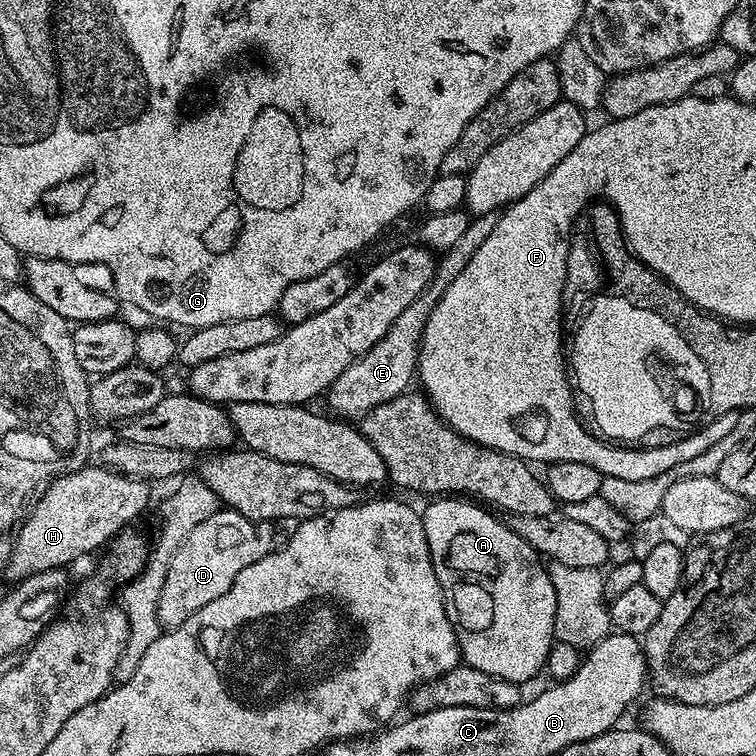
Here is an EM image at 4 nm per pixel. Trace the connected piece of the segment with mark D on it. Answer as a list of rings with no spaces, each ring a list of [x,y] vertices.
[[[218,510],[182,541],[180,549],[174,553],[171,560],[167,561],[168,573],[164,576],[164,586],[159,592],[160,601],[156,604],[159,623],[165,629],[171,630],[180,627],[195,612],[202,610],[202,606],[210,606],[210,602],[214,602],[214,598],[222,598],[222,594],[226,594],[226,590],[230,590],[234,586],[238,574],[242,574],[242,570],[246,570],[246,566],[250,566],[265,555],[264,540],[256,528],[259,527],[253,521],[247,520],[240,512]]]

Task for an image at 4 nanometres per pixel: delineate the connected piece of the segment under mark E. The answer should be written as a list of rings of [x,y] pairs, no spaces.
[[[472,248],[468,256],[456,256],[446,250],[437,261],[437,272],[434,279],[428,285],[427,290],[414,301],[382,338],[356,363],[350,365],[332,383],[326,394],[330,409],[337,417],[346,420],[365,417],[377,406],[392,401],[394,397],[403,395],[411,387],[411,380],[415,379],[419,369],[420,351],[423,349],[425,327],[428,324],[432,307],[435,307],[444,296],[454,280],[462,274],[466,266],[472,261],[477,250]]]

